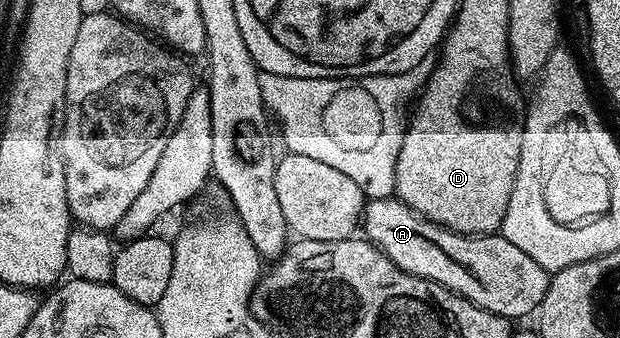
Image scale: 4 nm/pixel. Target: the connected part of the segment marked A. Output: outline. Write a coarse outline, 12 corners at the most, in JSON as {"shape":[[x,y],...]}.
{"shape":[[397,198],[365,239],[492,314],[537,313],[548,273],[500,234],[465,236]]}

